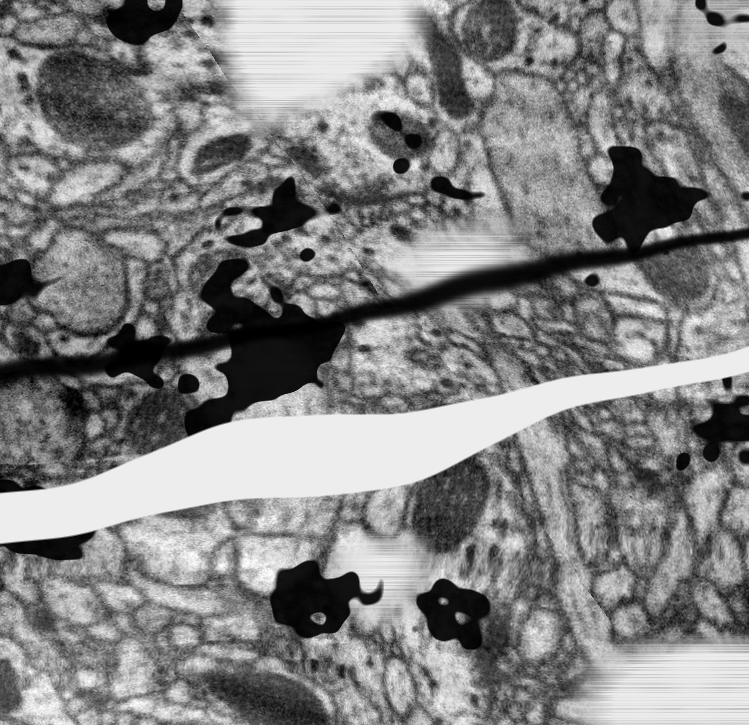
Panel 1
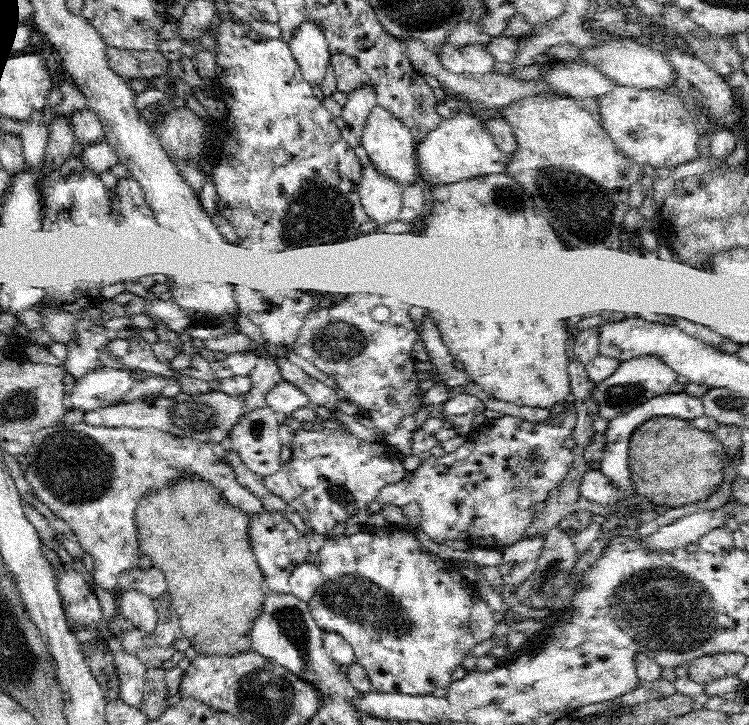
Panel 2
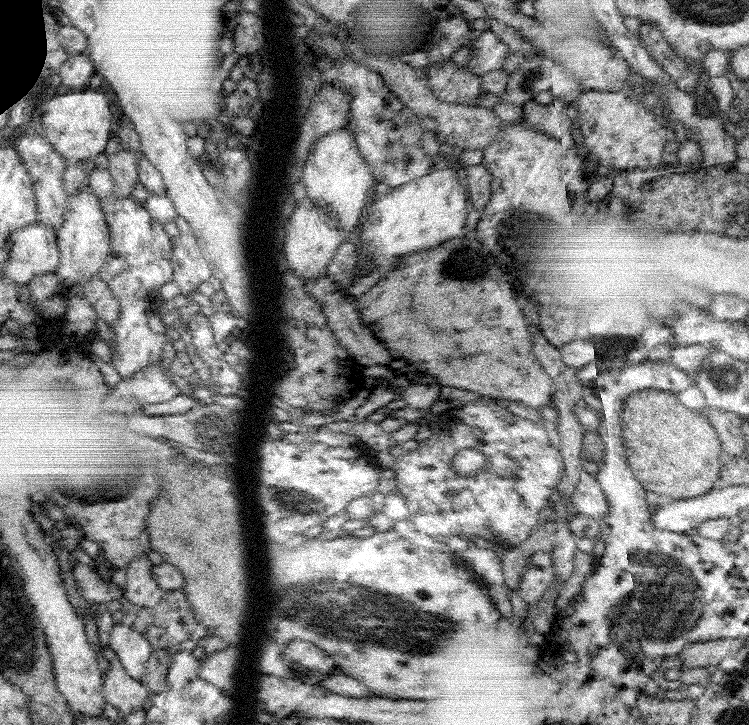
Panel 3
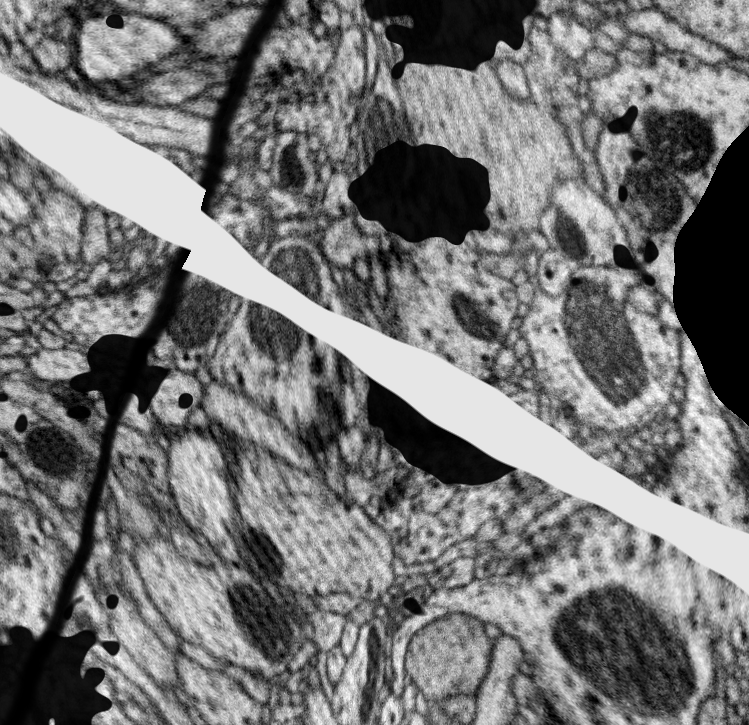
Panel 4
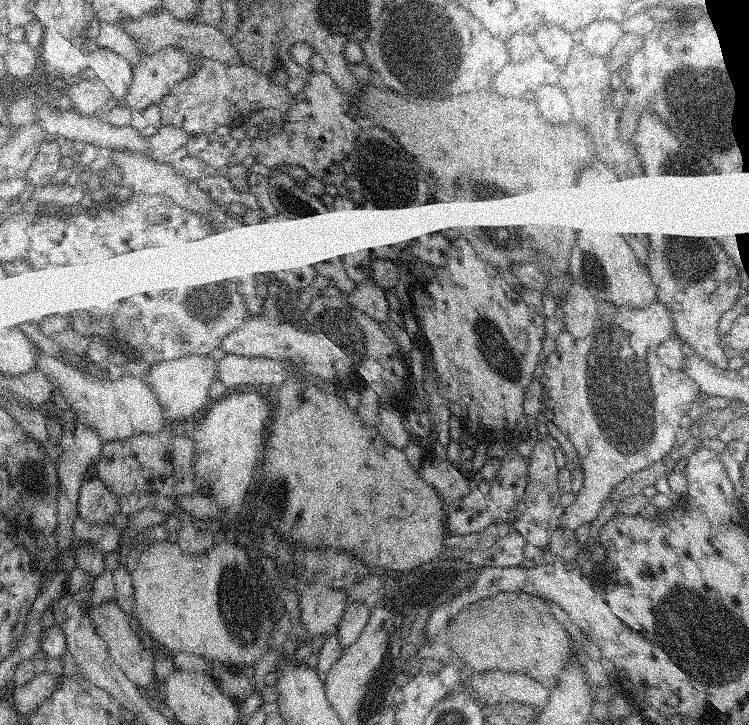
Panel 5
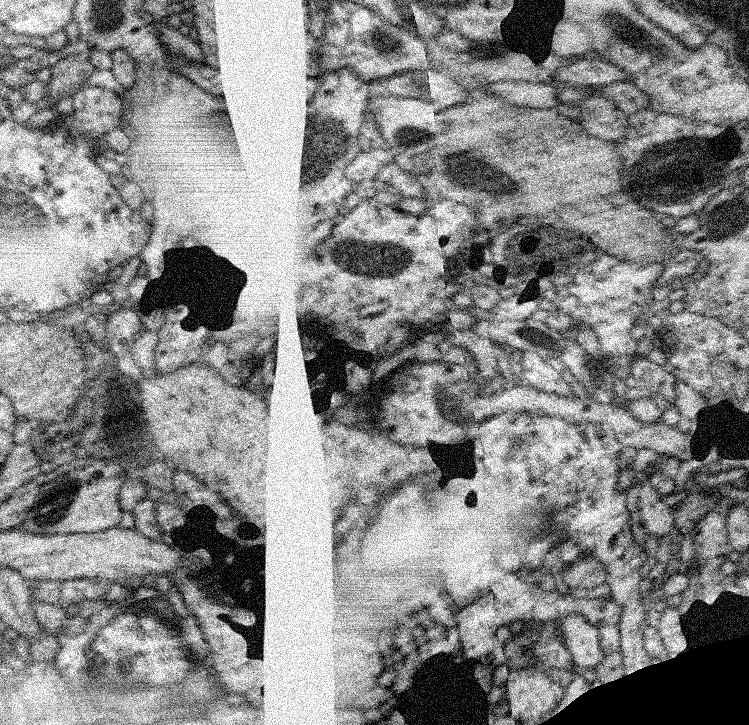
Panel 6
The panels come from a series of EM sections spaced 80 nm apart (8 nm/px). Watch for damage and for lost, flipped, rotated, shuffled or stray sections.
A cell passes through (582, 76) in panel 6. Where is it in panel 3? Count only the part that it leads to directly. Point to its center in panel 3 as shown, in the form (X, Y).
(89, 582)

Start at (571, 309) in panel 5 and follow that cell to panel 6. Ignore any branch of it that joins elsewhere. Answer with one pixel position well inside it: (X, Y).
(366, 164)

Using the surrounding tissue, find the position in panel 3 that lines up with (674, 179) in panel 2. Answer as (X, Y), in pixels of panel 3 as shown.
(639, 177)

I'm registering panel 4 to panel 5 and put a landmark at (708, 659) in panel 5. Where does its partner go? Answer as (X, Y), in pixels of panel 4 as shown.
(629, 679)

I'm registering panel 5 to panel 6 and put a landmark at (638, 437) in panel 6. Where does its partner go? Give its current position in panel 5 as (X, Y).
(138, 173)

